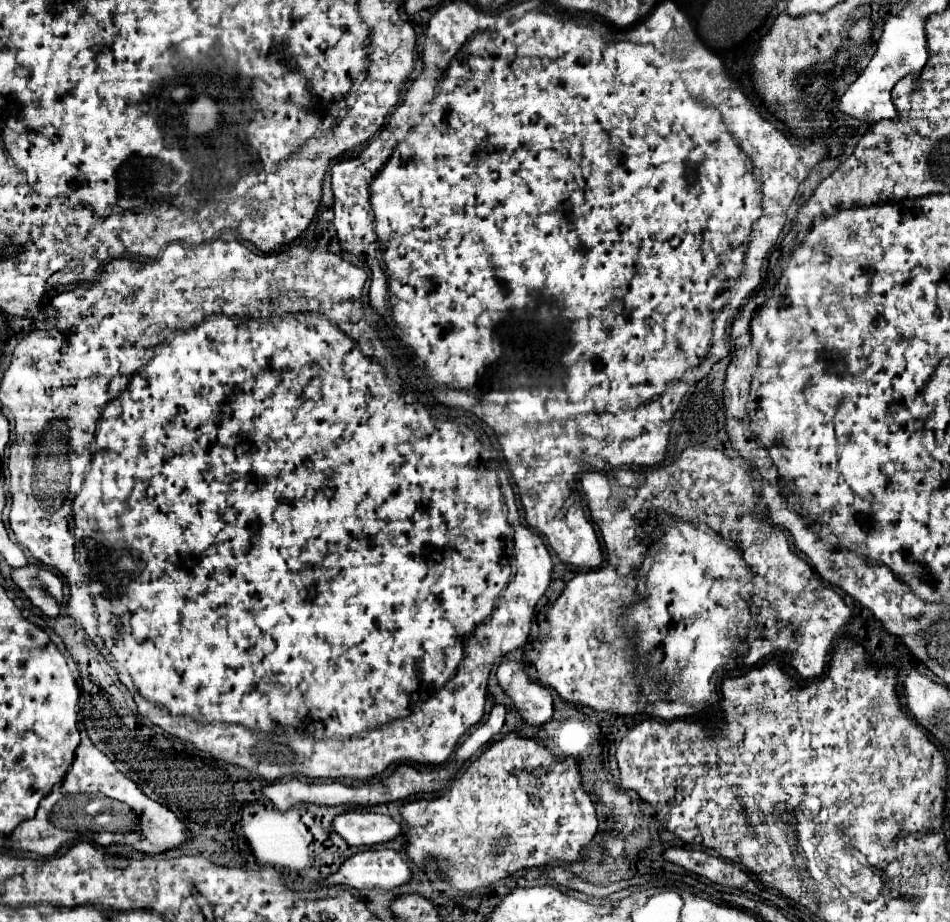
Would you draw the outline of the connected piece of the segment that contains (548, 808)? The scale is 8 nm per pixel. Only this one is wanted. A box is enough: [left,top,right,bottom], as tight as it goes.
[400,733,598,891]

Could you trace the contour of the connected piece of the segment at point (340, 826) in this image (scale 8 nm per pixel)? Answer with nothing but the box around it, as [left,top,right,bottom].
[334,809,402,847]

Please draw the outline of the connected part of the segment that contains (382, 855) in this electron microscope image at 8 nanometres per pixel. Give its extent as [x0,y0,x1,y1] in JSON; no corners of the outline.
[326,849,412,891]

